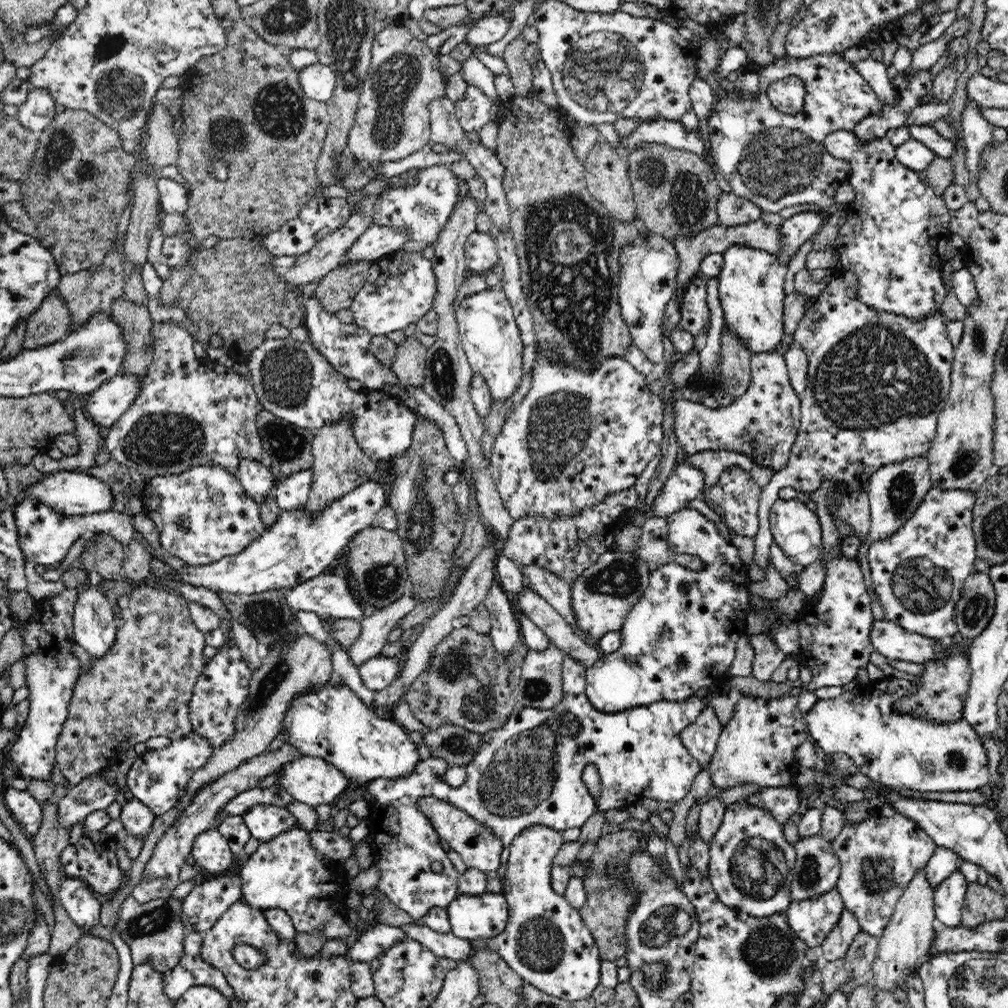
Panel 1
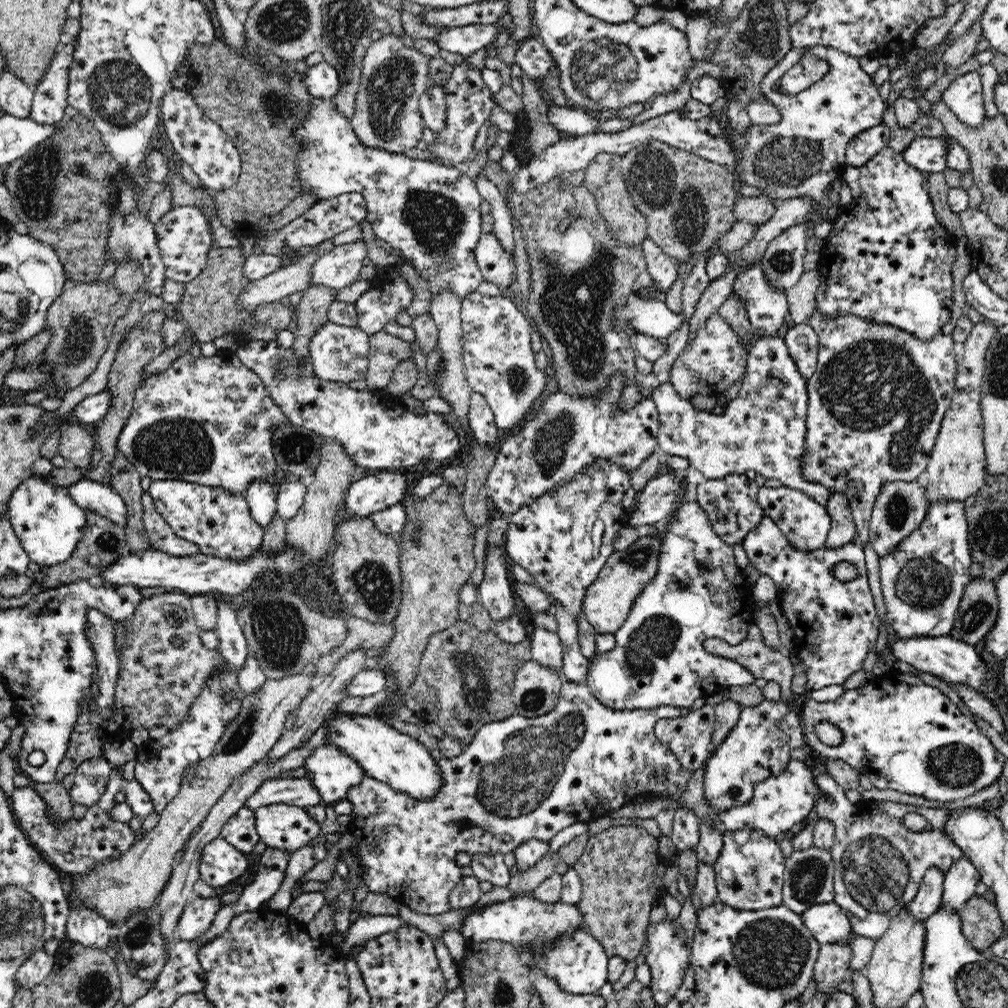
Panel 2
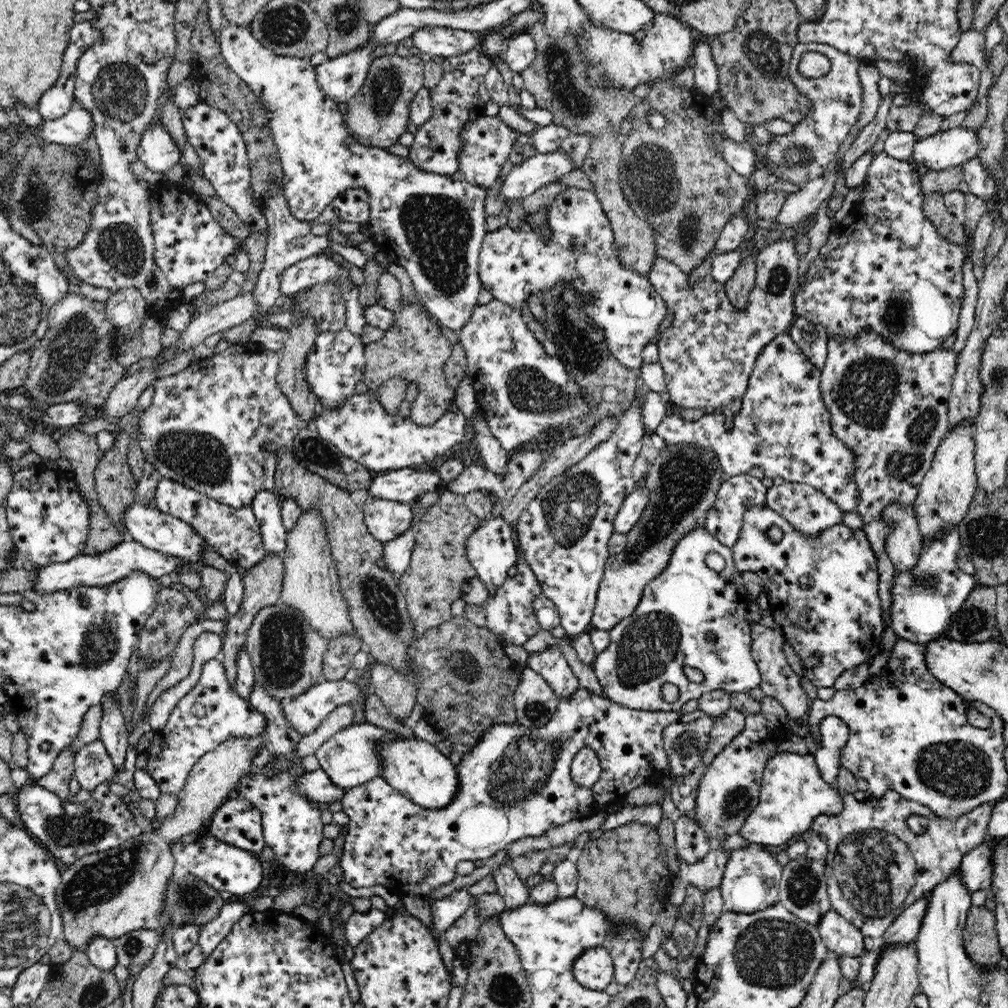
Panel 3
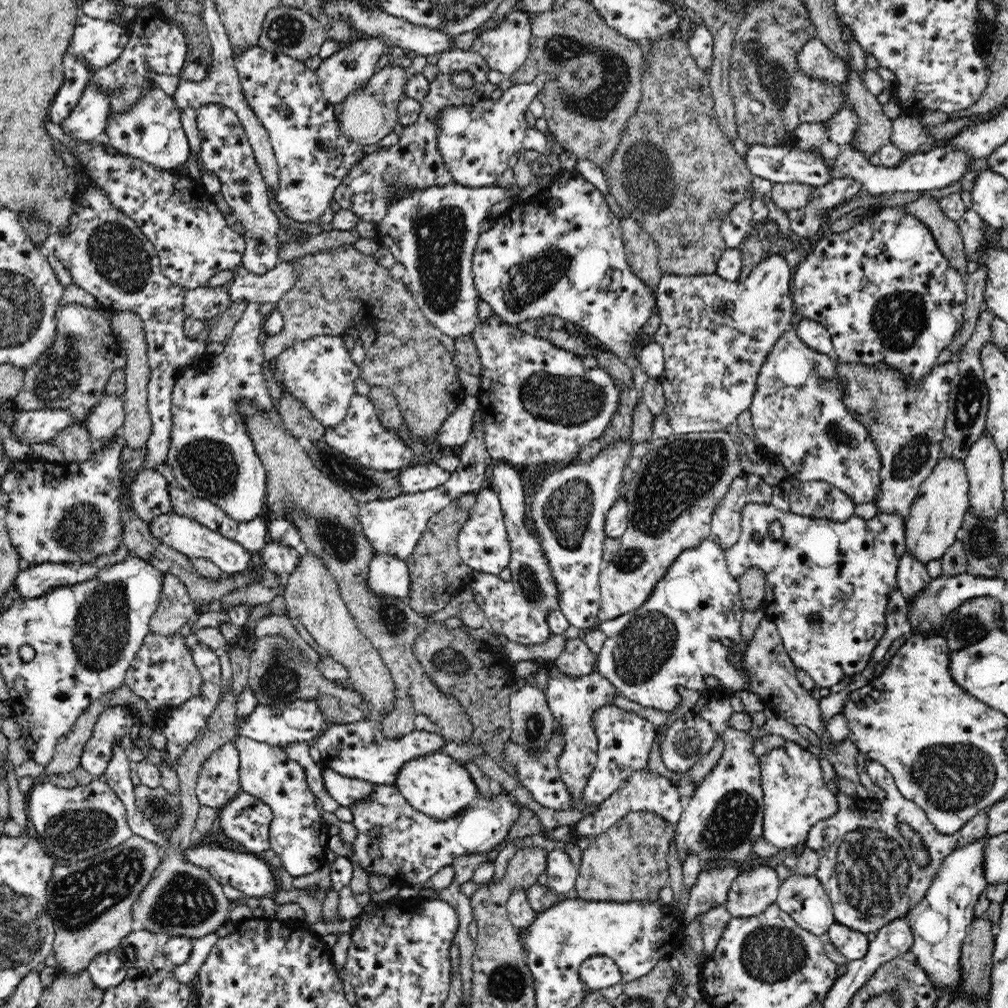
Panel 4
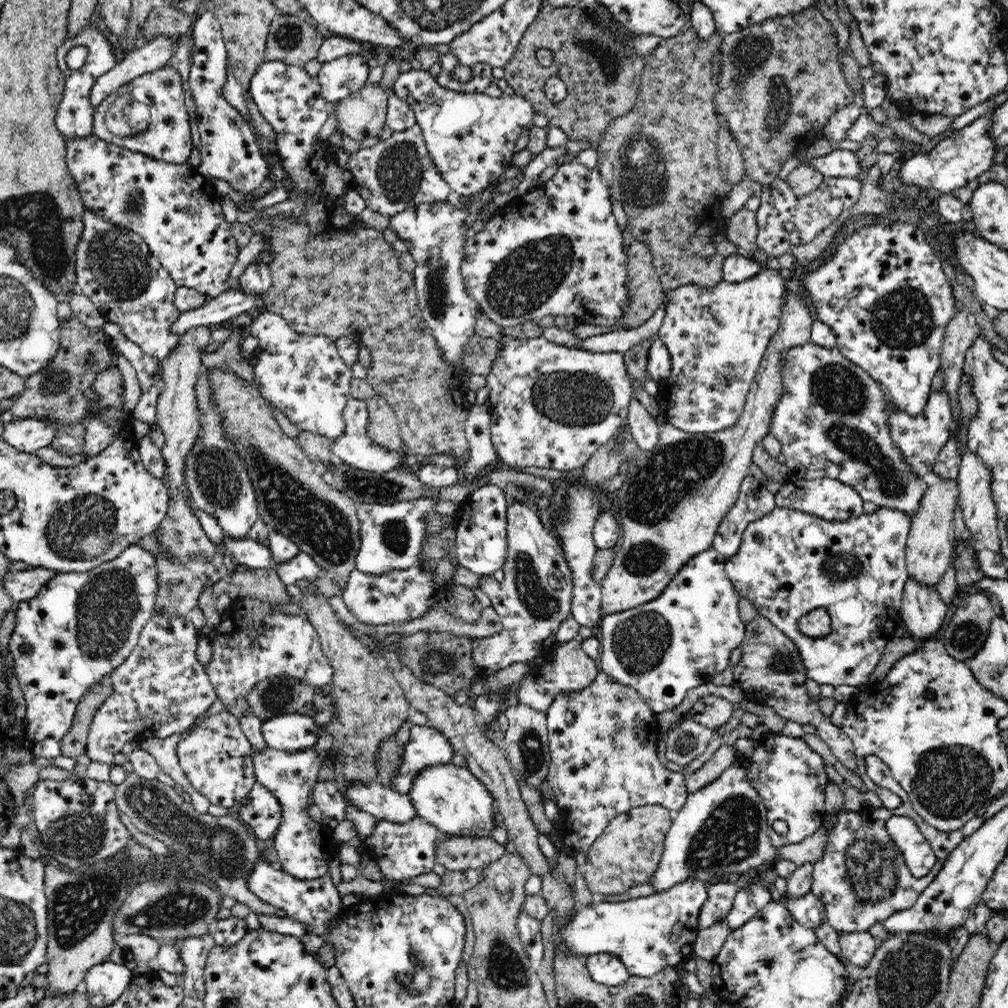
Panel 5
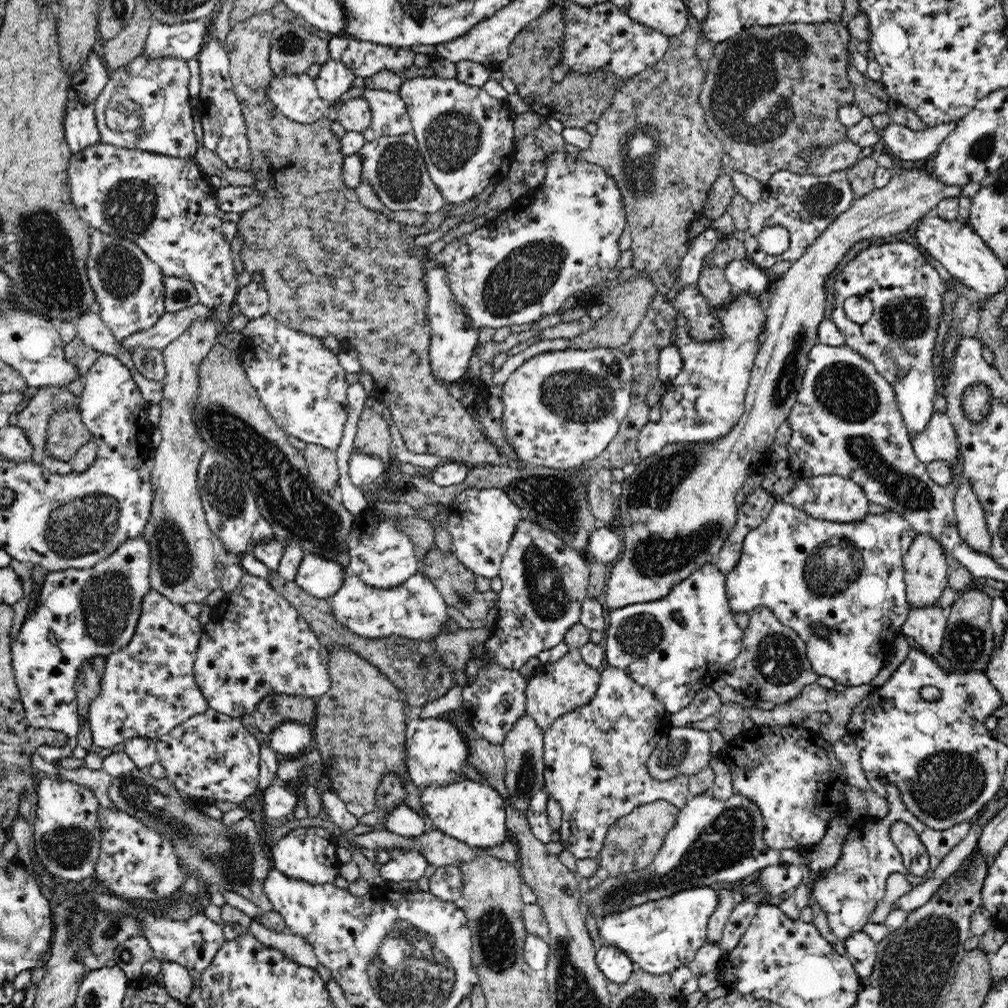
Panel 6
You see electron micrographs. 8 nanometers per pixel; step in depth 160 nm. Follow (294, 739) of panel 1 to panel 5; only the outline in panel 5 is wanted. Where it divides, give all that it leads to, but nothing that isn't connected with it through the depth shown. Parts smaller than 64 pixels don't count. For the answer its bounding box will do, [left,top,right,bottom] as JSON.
[408,762,494,838]

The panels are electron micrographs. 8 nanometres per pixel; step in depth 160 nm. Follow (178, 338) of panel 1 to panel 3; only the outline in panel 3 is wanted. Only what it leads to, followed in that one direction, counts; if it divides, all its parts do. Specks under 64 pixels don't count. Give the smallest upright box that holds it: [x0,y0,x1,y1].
[136,343,305,508]

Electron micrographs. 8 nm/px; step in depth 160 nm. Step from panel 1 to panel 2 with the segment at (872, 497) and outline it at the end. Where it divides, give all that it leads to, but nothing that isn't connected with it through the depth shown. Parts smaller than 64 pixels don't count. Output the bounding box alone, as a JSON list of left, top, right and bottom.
[869,478,929,557]

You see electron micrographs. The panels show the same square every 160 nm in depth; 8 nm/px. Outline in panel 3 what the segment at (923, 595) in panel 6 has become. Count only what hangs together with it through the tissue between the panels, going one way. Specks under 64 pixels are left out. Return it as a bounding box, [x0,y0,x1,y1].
[913,420,978,540]

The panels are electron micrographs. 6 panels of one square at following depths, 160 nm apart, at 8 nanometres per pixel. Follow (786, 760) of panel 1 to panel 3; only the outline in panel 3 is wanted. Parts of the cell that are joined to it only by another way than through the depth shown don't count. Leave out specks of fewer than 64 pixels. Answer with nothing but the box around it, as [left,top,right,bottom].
[695,711,787,848]

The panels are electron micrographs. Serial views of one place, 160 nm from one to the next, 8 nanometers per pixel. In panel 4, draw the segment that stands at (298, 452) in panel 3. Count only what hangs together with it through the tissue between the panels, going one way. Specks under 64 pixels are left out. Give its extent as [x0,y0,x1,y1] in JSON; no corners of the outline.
[307,438,401,504]

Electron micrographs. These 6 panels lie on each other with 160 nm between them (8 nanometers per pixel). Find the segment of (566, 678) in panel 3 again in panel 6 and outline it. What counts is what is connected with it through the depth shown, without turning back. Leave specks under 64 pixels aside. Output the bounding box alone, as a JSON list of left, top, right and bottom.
[545,668,692,859]

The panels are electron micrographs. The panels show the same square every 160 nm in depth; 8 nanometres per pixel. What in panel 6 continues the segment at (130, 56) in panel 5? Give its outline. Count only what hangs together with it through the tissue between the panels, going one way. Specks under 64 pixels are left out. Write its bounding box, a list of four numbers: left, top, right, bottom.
[142,19,211,61]

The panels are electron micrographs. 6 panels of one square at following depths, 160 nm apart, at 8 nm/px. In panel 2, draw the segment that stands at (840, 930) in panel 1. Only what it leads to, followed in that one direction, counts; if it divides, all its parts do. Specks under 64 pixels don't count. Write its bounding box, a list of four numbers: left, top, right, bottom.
[813,942,852,992]

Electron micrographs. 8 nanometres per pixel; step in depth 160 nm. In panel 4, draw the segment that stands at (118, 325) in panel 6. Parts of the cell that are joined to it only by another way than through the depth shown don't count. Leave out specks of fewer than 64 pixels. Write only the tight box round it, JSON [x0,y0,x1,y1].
[43,185,207,471]

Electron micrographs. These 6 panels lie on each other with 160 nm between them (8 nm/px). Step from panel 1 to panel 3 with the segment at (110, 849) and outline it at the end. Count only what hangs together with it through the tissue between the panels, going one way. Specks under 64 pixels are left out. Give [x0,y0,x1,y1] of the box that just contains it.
[13,746,139,864]

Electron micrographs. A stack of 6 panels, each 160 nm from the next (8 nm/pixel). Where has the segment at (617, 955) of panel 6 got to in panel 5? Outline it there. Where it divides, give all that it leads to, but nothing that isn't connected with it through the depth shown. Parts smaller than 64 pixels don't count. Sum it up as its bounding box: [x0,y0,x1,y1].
[586,953,630,987]

